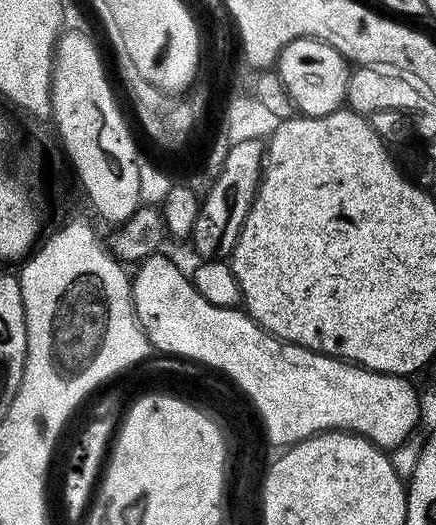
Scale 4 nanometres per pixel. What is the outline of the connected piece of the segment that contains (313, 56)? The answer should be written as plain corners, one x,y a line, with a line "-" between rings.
307,37
287,43
276,60
275,72
302,115
323,117
338,111
346,101
350,63
339,51
320,40

